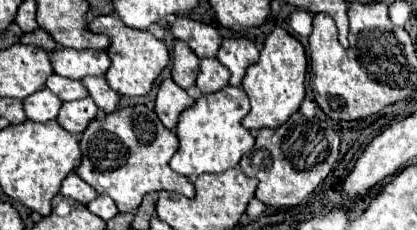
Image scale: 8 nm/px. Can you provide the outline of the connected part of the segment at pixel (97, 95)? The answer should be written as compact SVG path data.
M86 76L80 80L84 84L84 88L88 90L88 94L92 96L92 100L96 102L96 106L104 112L114 112L118 108L118 92L114 92L104 78L98 76Z

